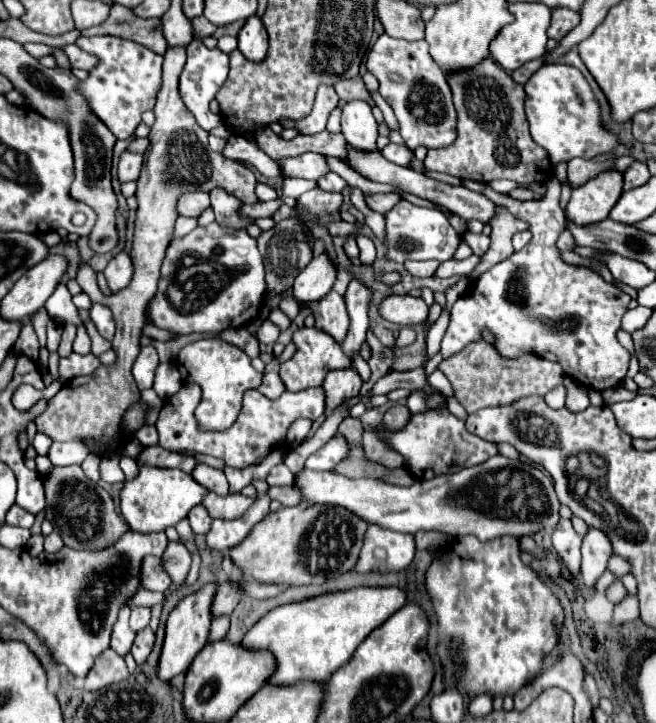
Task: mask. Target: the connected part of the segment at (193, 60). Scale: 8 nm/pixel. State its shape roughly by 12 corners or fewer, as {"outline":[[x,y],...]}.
{"outline":[[199,40],[179,78],[185,106],[205,130],[221,124],[209,102],[227,80],[229,56]]}

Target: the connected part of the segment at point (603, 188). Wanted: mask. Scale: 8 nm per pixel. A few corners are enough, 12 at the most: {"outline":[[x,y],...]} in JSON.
{"outline":[[601,172],[573,188],[565,218],[605,220],[623,192],[621,172]]}

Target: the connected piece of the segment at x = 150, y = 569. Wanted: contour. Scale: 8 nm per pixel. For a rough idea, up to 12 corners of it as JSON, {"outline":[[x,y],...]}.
{"outline":[[159,556],[143,560],[143,588],[167,592],[171,578]]}

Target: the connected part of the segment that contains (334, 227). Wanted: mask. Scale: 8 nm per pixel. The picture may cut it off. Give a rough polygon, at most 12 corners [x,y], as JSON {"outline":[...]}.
{"outline":[[331,222],[331,236],[351,236],[359,232],[357,224],[345,222]]}

